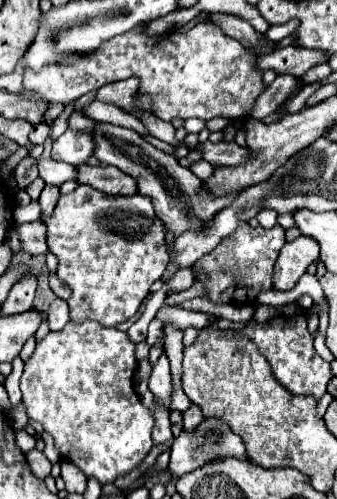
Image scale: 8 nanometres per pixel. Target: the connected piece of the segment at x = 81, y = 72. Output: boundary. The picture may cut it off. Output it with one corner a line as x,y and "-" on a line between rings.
204,22
196,24
186,34
168,32
168,36
146,36
144,26
134,28
134,32
126,32
122,36
114,36
92,58
76,58
70,60
70,64
50,64
42,72
24,72
24,86
30,90
36,90
42,94
48,102
56,104
68,104
80,96
84,96
90,90
98,90
104,84
124,80
130,76
140,76
140,90
150,92
154,98
154,114
160,120
172,120
172,118
202,118
210,120
216,116
226,116
230,120
242,118
254,100
262,94
266,88
262,82
262,72
254,66
256,56
250,56
250,52
234,38
226,36
216,24

